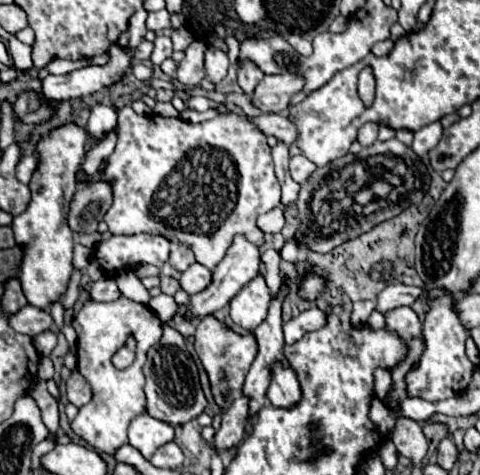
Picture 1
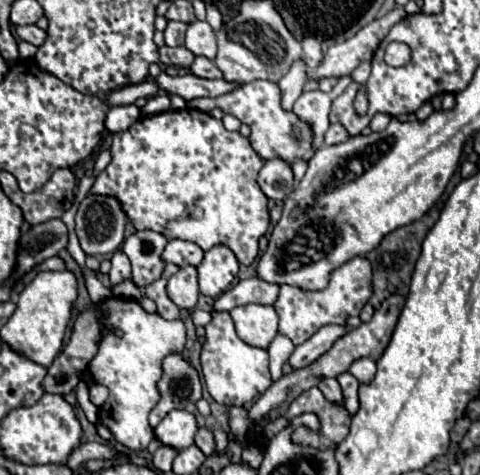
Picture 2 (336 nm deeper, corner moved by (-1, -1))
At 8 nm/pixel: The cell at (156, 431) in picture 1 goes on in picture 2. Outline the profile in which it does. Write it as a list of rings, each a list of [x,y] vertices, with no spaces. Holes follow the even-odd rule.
[[[172,410],[166,414],[166,418],[154,428],[154,436],[160,440],[160,444],[184,450],[190,444],[194,444],[194,434],[198,426],[190,412],[186,410]]]

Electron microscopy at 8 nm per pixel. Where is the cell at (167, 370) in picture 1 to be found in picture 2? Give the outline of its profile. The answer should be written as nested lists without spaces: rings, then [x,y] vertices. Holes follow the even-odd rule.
[[[178,352],[162,360],[162,376],[156,384],[160,400],[150,412],[150,426],[154,428],[170,410],[188,408],[202,398],[202,384],[196,368]]]

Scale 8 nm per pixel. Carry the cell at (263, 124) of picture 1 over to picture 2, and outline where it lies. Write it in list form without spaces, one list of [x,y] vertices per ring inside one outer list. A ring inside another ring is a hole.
[[[330,124],[330,128],[326,130],[326,134],[324,134],[324,144],[326,146],[330,146],[330,144],[340,144],[340,142],[344,142],[348,138],[348,134],[346,134],[346,130],[340,126],[340,124]]]

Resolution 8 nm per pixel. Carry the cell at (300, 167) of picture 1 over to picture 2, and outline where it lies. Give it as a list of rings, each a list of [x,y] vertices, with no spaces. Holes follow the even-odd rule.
[[[272,158],[260,170],[258,182],[270,200],[284,200],[294,190],[292,166],[282,158]]]

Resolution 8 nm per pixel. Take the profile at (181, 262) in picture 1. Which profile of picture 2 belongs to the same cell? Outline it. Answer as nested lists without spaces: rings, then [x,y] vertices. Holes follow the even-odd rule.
[[[182,266],[170,280],[168,280],[168,296],[178,308],[194,308],[198,302],[198,280],[194,266]]]

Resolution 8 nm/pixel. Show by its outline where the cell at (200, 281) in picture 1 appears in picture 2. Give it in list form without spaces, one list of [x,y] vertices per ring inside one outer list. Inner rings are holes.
[[[214,246],[208,250],[198,266],[200,294],[216,298],[220,296],[238,276],[236,256],[226,246]]]

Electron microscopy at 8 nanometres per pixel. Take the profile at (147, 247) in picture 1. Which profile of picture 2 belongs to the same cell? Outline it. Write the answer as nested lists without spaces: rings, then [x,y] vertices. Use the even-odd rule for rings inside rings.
[[[168,240],[162,252],[162,260],[176,266],[198,266],[202,262],[202,256],[202,248],[188,240]]]

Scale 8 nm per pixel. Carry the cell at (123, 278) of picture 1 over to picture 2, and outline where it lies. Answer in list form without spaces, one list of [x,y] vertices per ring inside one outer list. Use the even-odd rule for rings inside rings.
[[[116,250],[112,256],[112,268],[110,268],[110,286],[116,286],[120,282],[124,282],[126,278],[130,278],[130,260],[122,250]]]

